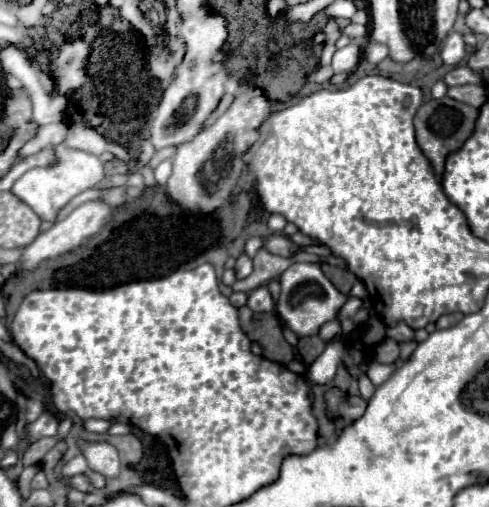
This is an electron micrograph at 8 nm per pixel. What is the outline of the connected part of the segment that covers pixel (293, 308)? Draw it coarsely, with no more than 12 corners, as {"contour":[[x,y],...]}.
{"contour":[[316,263],[282,273],[278,315],[298,337],[318,333],[346,301]]}

